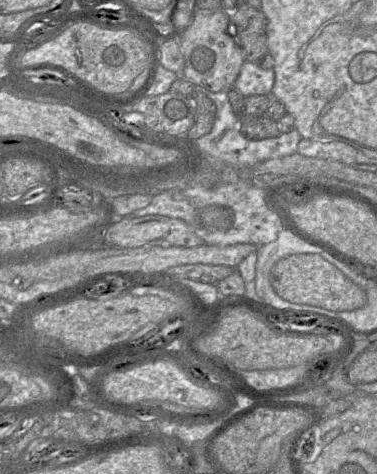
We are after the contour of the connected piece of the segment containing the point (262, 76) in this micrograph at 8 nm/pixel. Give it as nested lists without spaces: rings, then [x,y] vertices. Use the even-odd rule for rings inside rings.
[[[244,61],[233,87],[244,97],[270,95],[274,80],[273,69],[262,69],[255,62]]]

